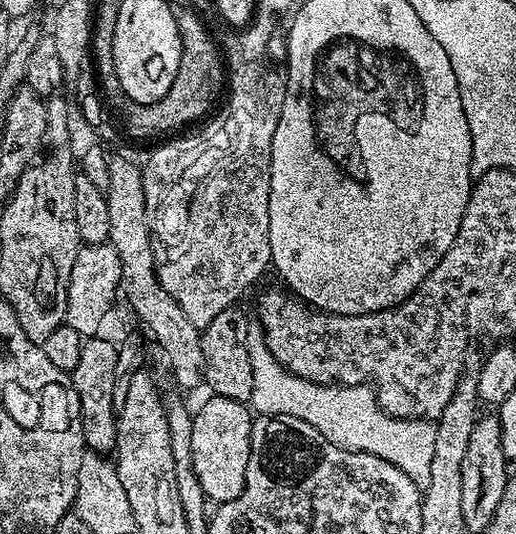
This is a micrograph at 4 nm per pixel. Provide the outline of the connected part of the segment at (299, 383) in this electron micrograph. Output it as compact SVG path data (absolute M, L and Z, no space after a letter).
M260 325L249 327L249 355L253 373L251 406L258 415L299 416L327 440L348 450L379 456L407 472L413 483L424 488L431 480L431 456L435 456L435 425L424 418L393 418L381 409L372 386L343 386L312 382L284 370L271 356Z

